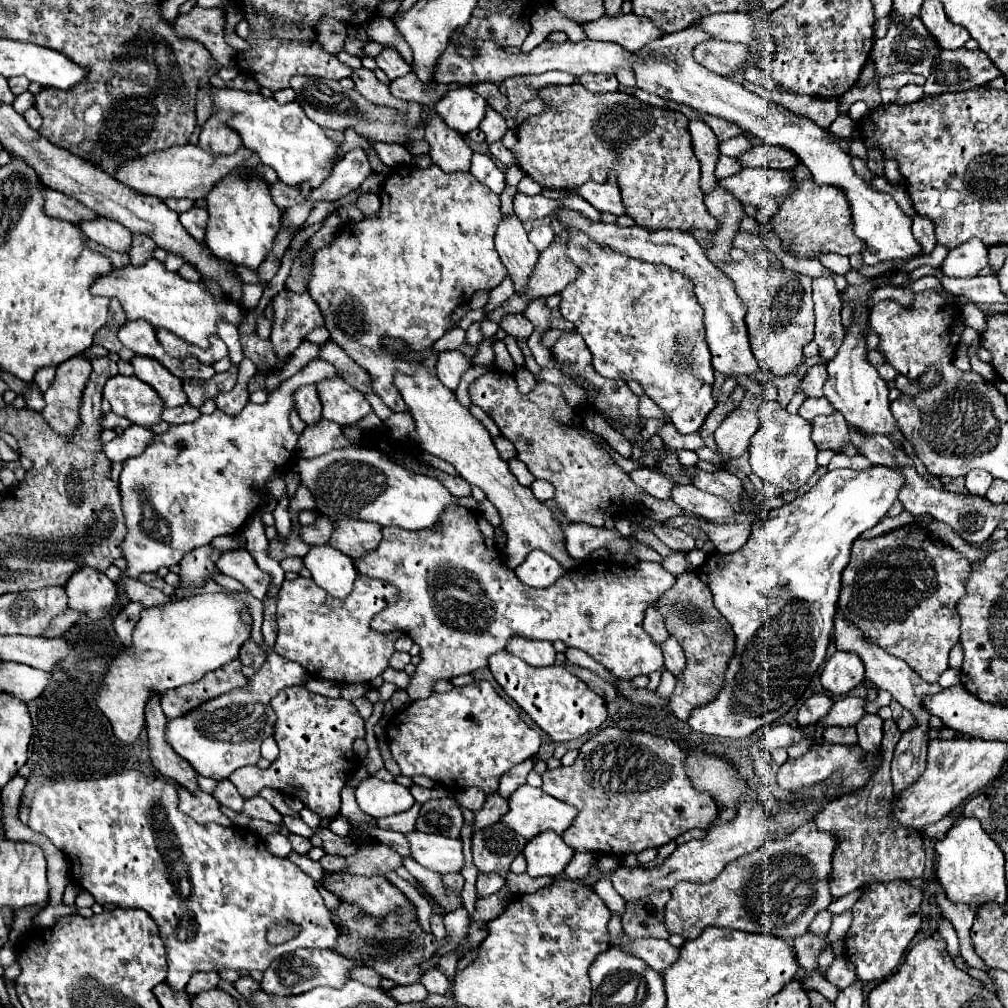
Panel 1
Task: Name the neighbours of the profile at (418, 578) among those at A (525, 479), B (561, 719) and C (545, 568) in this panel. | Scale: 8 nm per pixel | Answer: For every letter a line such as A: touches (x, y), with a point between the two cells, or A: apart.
A: apart
B: touches (493, 654)
C: touches (534, 587)

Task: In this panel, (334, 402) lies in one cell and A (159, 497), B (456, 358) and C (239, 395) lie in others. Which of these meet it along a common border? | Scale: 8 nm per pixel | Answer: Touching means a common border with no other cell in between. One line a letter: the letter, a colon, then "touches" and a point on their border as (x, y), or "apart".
A: touches (326, 377)
B: apart
C: apart

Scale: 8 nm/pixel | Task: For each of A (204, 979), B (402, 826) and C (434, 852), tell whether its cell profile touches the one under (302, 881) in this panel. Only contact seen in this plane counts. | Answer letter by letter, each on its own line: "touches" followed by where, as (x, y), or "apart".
A: touches (196, 972)
B: apart
C: apart

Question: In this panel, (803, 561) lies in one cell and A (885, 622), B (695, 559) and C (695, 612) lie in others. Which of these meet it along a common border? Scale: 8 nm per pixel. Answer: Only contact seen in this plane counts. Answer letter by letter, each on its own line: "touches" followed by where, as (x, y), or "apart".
A: touches (844, 569)
B: touches (701, 563)
C: touches (732, 633)

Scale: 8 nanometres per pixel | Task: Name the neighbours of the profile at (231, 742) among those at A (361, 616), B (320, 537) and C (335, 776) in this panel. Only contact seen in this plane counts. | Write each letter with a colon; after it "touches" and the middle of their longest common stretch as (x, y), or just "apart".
A: touches (293, 661)
B: apart
C: touches (274, 710)

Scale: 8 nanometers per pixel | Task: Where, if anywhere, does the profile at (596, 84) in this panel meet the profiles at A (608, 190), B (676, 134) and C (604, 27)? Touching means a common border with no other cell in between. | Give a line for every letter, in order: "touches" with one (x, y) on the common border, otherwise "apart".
A: apart
B: touches (595, 91)
C: apart

